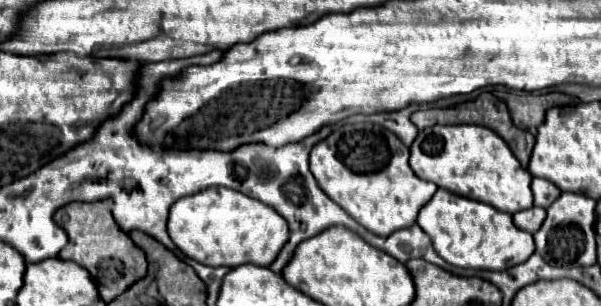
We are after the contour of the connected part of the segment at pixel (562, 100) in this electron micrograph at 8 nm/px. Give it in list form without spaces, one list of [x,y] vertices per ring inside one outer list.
[[[494,91],[510,109],[512,121],[516,127],[522,127],[536,135],[538,125],[544,121],[544,115],[550,107],[572,105],[572,97],[564,93],[544,93],[544,95],[520,95],[512,91]]]

